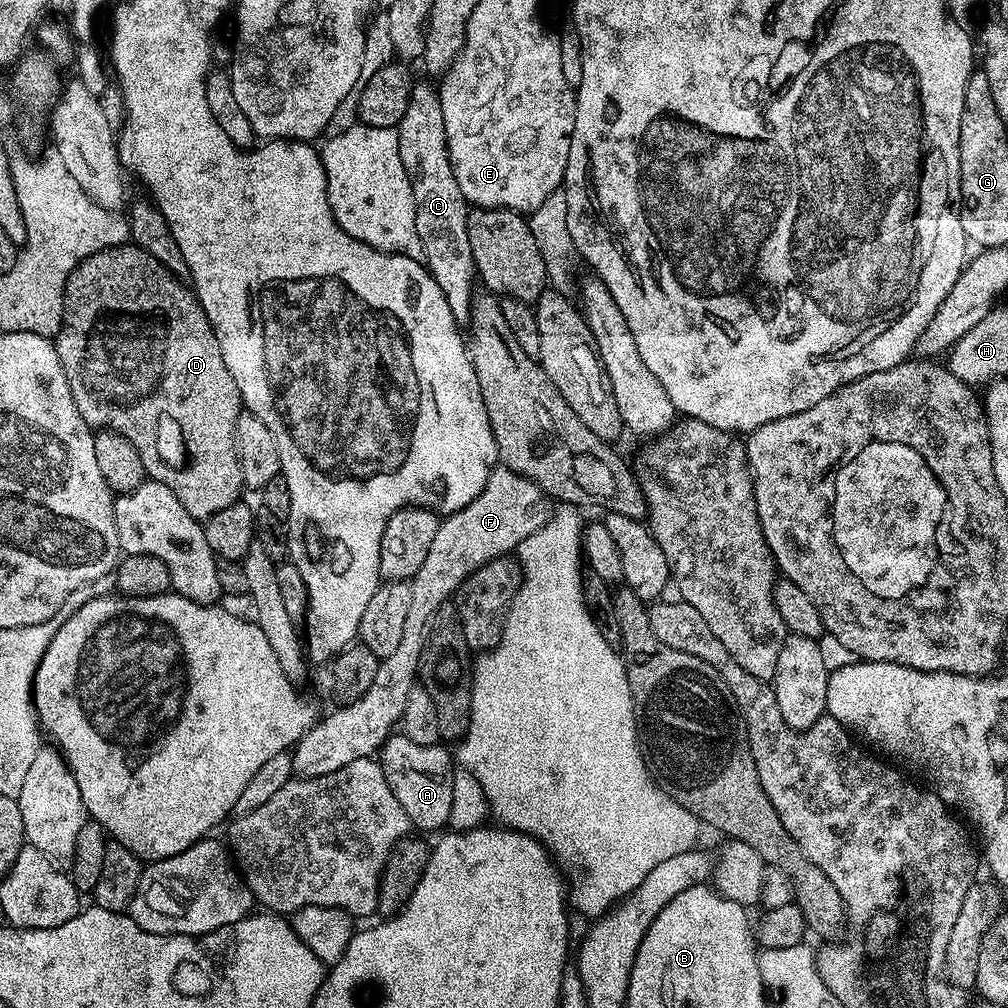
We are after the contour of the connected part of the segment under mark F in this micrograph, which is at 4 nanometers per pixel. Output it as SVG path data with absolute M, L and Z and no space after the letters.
M503 466L493 468L491 474L486 478L486 486L482 486L482 494L474 498L462 510L449 512L443 517L438 526L438 534L434 534L434 542L430 542L430 550L426 553L426 558L422 561L422 567L418 569L418 574L414 574L410 581L410 607L406 614L406 622L402 622L402 638L398 641L398 646L389 656L383 657L378 666L378 674L374 674L374 682L357 700L345 703L345 708L336 708L329 716L321 715L313 724L310 731L305 732L302 739L291 749L292 770L297 777L309 780L322 774L334 774L334 770L342 770L342 766L350 766L350 762L366 760L377 755L376 751L384 744L384 739L391 734L399 725L402 718L402 710L406 707L406 698L410 695L410 690L418 683L418 673L420 671L420 657L424 654L424 648L428 644L428 634L430 625L433 623L432 615L451 601L456 595L456 591L462 586L462 582L474 570L478 570L486 562L499 560L515 553L523 540L530 538L539 528L548 521L550 515L549 497L545 495L543 489L538 487L533 481L527 480L522 474L515 473Z

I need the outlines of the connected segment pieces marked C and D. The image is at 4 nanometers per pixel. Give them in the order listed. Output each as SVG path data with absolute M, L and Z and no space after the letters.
M413 83L410 106L406 106L406 114L402 114L396 133L398 154L414 194L414 222L418 226L418 238L422 238L423 263L434 282L438 282L438 290L446 294L446 303L450 305L457 324L467 325L474 295L472 279L475 281L478 276L470 250L470 234L466 230L470 205L462 190L458 190L458 178L454 178L450 166L440 95L433 85L431 88L428 84Z
M121 242L114 248L104 249L86 258L76 265L65 283L64 315L54 343L58 362L62 362L62 370L66 374L66 382L70 382L70 394L74 394L74 406L78 406L78 414L82 414L82 418L93 430L122 434L122 438L126 438L126 442L130 442L134 450L138 450L138 458L142 458L147 479L156 480L162 486L170 486L170 490L174 490L174 498L178 498L178 502L186 506L186 514L203 522L218 514L218 510L224 510L226 506L241 499L240 492L243 493L245 487L236 453L236 423L242 411L238 382L234 382L230 370L226 370L226 358L222 358L218 338L196 298L195 291L181 277L169 272L158 262L158 258L146 254L146 250L131 242Z

